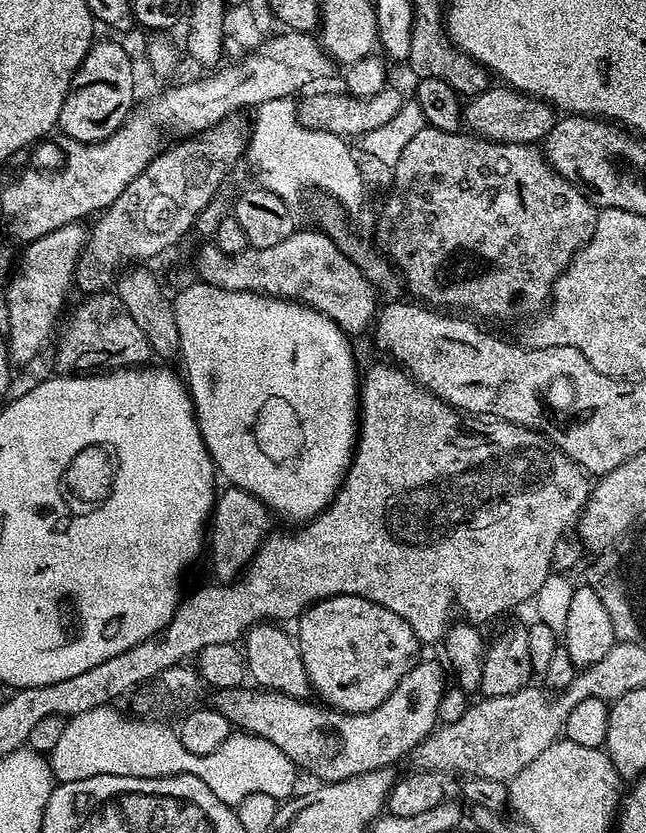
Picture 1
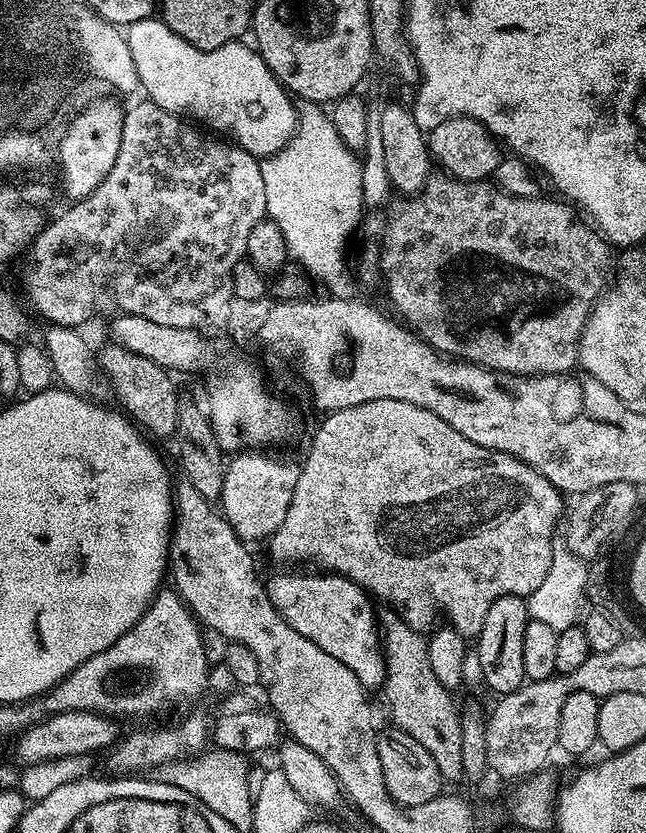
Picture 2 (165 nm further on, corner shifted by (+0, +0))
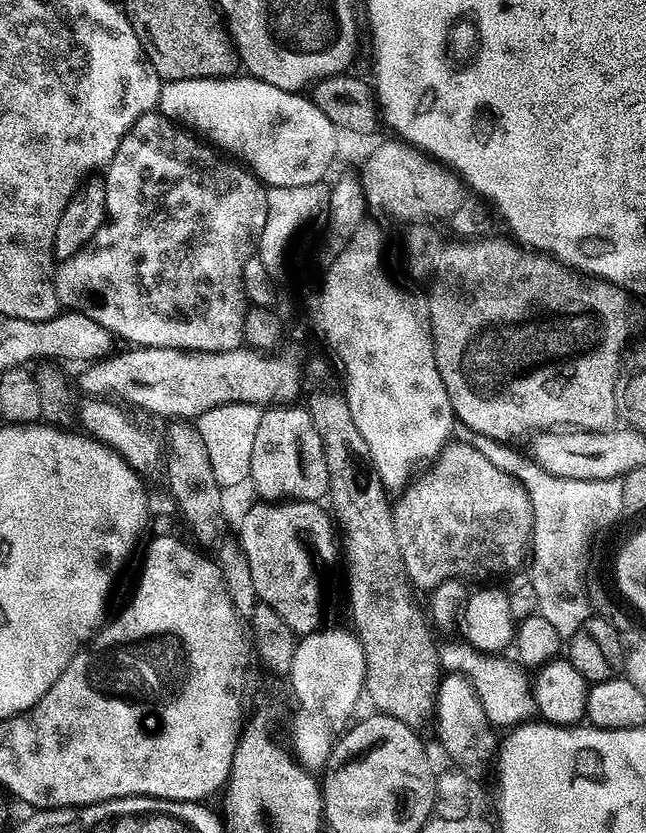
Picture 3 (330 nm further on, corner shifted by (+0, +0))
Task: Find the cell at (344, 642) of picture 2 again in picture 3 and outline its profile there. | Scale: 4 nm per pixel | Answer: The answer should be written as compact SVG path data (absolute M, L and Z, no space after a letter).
M314 500L256 503L260 504L245 510L238 531L246 562L250 562L256 599L273 608L293 634L317 631L324 612L324 588L312 556L320 564L338 560L338 540L329 509Z

